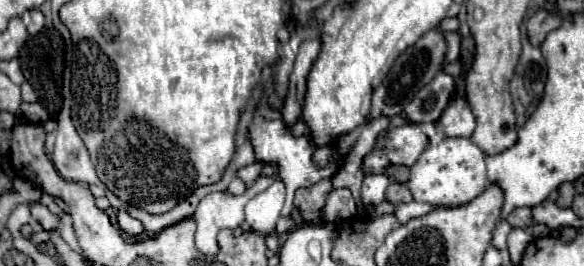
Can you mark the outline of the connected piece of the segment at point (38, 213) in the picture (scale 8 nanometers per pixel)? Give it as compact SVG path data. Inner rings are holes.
M33 205L33 207L31 207L31 213L33 213L33 217L43 225L45 231L57 231L57 229L59 229L59 217L53 215L47 207L43 207L43 205Z

